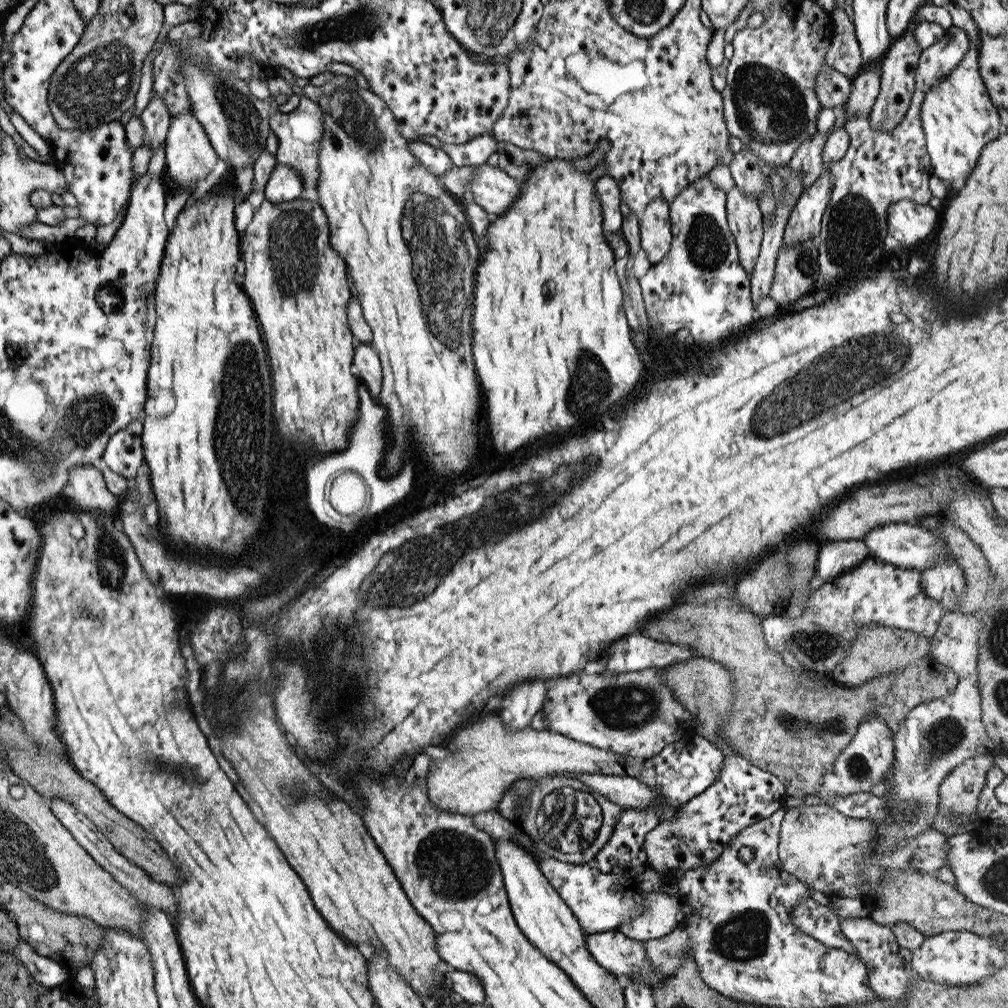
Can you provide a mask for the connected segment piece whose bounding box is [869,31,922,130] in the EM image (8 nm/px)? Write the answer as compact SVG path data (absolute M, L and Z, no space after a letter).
M906 31L891 43L883 55L880 92L870 112L870 128L892 130L904 118L914 92L914 76L921 52L912 31Z

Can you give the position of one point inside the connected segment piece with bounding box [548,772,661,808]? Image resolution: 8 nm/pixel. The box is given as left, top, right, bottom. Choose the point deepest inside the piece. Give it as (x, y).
(626, 791)

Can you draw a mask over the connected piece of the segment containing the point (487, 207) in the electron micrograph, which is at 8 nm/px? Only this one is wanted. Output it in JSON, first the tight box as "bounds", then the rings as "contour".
{"bounds":[471,164,522,217],"contour":[[[488,164],[475,169],[471,184],[474,202],[491,217],[504,214],[519,197],[522,184],[500,168]]]}

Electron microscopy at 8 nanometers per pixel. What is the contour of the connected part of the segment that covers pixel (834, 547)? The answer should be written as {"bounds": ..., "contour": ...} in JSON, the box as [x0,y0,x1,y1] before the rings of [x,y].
{"bounds":[817,540,871,581],"contour":[[[861,540],[833,541],[819,550],[817,575],[829,581],[855,569],[871,556],[866,543]]]}

